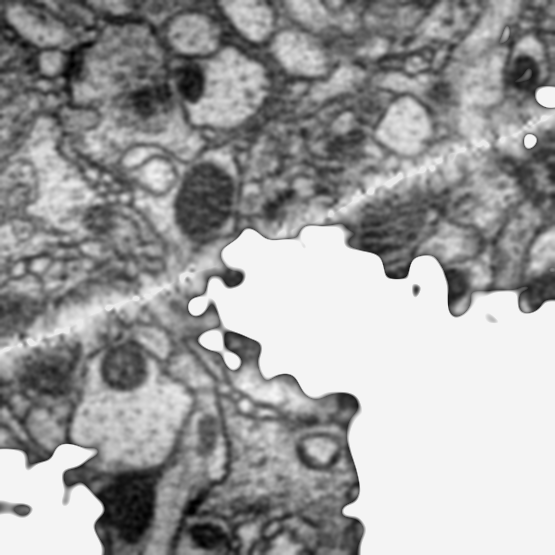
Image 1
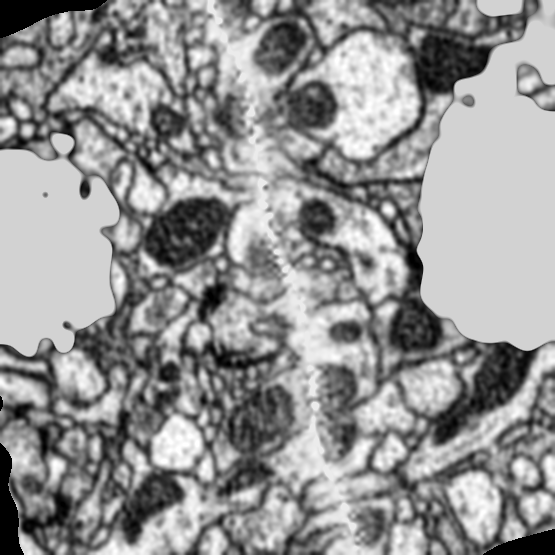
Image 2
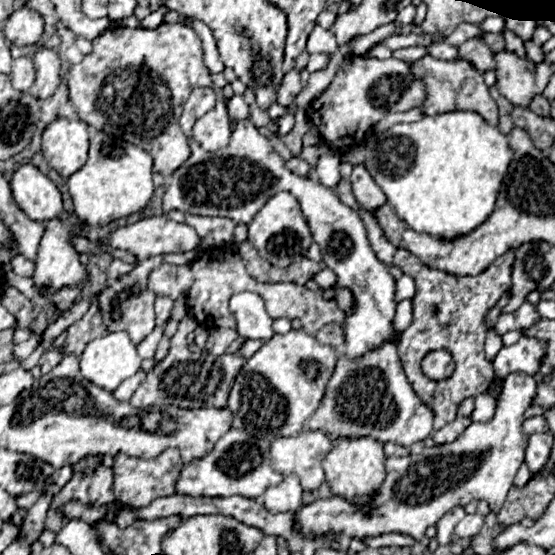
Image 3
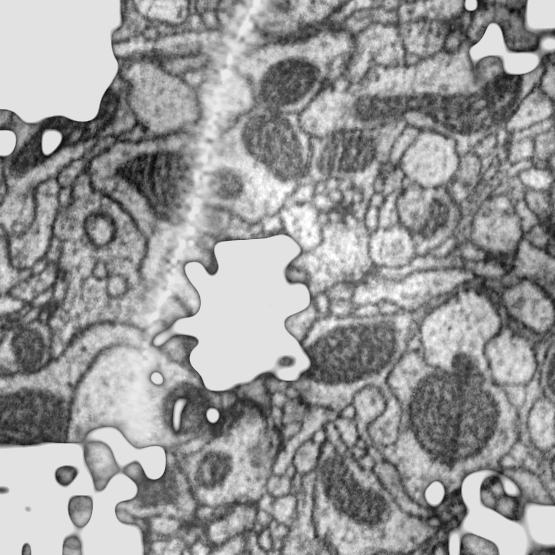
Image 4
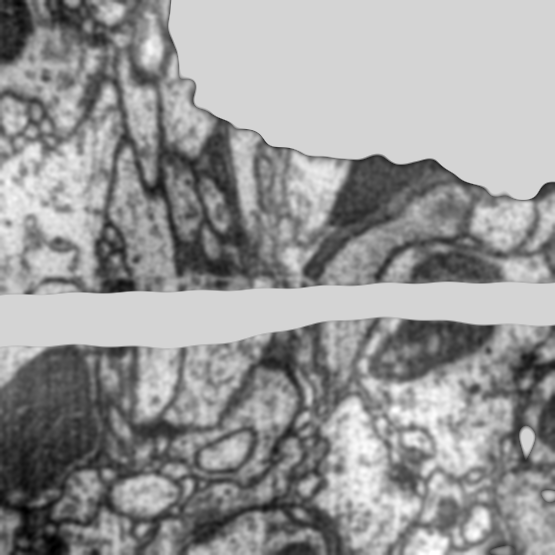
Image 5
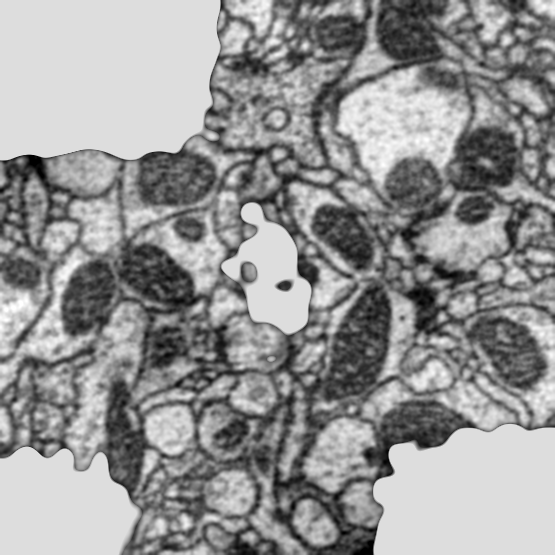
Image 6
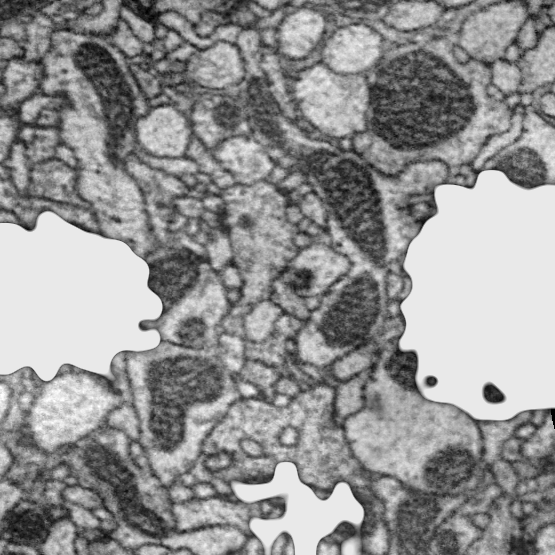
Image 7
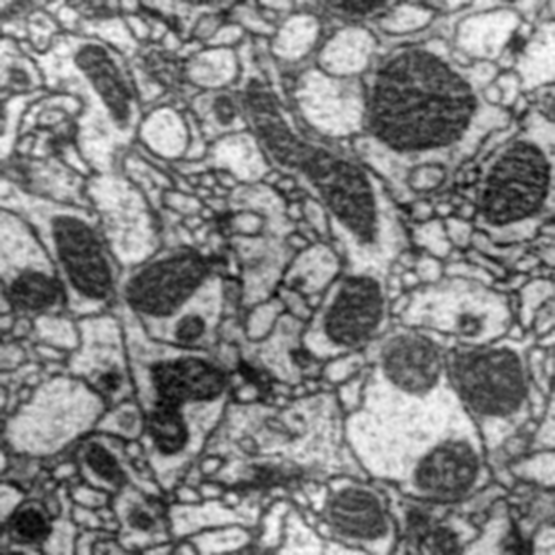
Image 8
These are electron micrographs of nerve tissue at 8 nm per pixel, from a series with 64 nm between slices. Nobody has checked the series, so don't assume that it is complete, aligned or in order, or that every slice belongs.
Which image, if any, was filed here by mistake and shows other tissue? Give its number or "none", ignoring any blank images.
5

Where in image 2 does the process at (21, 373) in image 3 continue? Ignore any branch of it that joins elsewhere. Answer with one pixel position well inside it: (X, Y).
(112, 507)

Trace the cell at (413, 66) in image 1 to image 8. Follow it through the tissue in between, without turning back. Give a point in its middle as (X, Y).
(149, 89)

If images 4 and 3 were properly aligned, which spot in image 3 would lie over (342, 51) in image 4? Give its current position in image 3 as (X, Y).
(178, 482)

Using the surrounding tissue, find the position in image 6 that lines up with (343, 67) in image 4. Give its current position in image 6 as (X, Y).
(75, 344)

